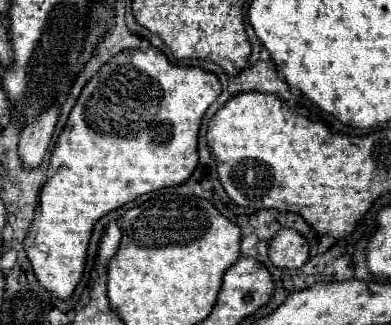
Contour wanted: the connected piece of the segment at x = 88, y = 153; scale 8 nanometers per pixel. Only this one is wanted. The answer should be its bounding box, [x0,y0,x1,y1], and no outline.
[24,47,222,299]

